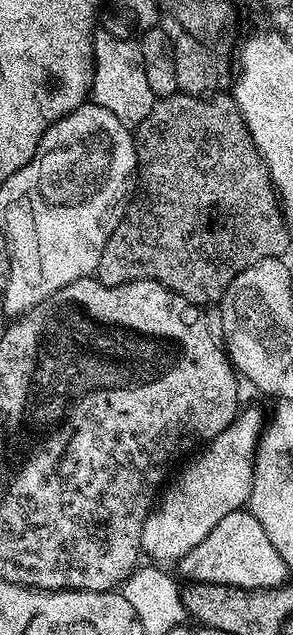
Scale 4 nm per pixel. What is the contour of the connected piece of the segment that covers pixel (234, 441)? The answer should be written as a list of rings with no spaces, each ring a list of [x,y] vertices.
[[[246,409],[236,416],[233,424],[221,431],[221,435],[208,441],[190,458],[192,461],[180,471],[175,482],[172,480],[166,486],[167,494],[165,489],[145,519],[139,548],[146,556],[148,553],[152,557],[148,557],[152,562],[178,563],[197,547],[197,543],[201,543],[201,539],[205,539],[205,535],[209,535],[209,531],[213,531],[217,523],[221,523],[221,519],[225,519],[225,515],[250,502],[255,451],[265,428],[265,417],[255,409]]]

